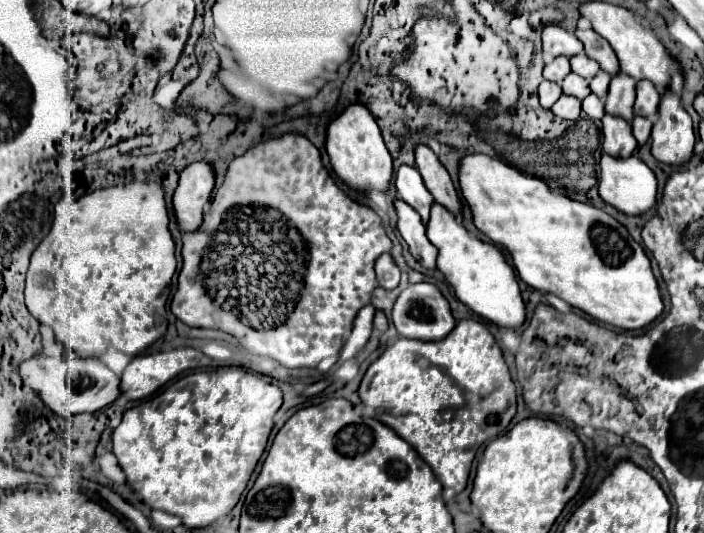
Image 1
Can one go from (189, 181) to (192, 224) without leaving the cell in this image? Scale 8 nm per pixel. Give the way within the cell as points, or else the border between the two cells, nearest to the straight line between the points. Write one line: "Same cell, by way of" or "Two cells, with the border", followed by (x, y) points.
Same cell, by way of (187, 203)

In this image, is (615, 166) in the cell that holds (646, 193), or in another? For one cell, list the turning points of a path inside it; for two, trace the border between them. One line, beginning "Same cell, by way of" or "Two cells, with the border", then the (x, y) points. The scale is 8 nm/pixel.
Same cell, by way of (644, 186)

